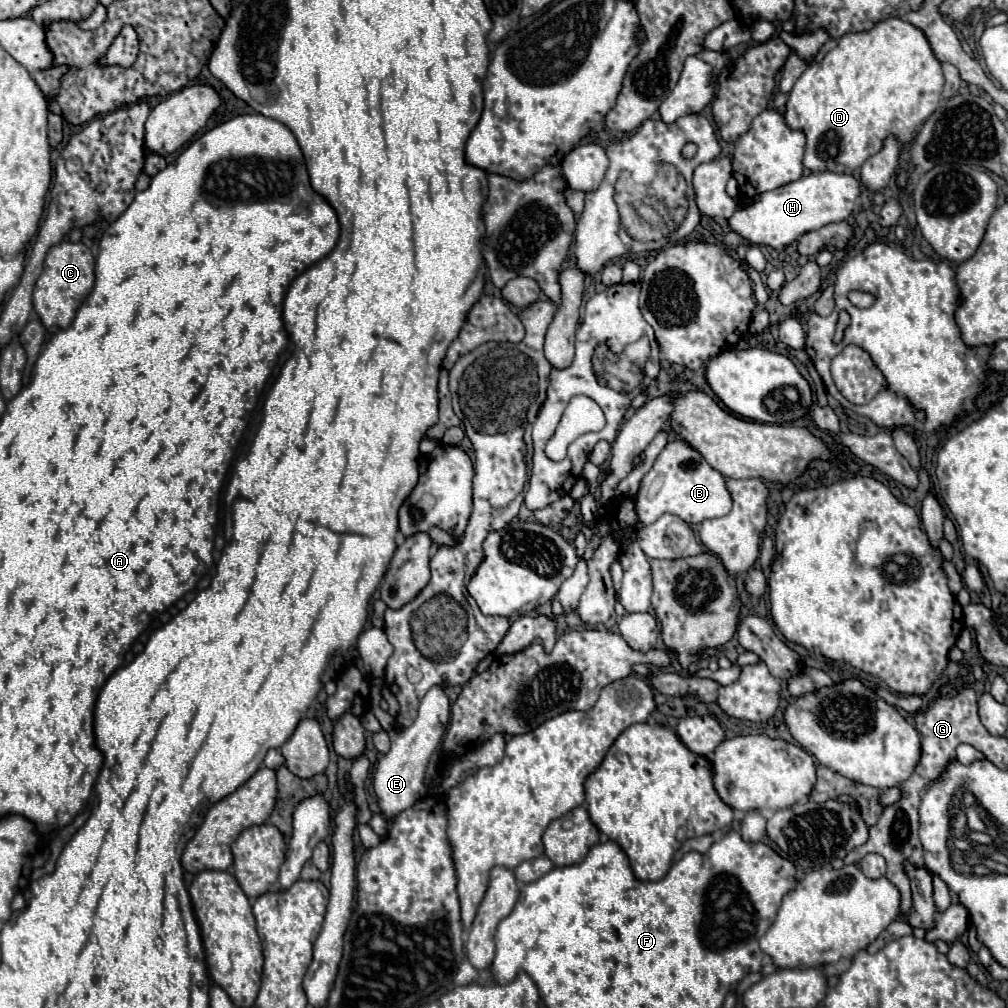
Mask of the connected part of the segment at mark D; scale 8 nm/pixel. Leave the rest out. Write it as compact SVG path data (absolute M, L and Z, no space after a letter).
M886 18L862 34L846 34L822 62L812 64L790 90L784 120L790 130L806 134L804 168L810 172L852 172L882 148L886 136L894 134L902 144L912 142L916 130L938 108L944 86L942 66L934 58L926 36L902 18Z

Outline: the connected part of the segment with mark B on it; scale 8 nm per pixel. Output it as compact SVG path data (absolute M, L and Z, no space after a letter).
M670 440L666 444L666 448L656 458L652 470L642 478L638 494L636 494L636 514L638 514L642 524L652 524L662 514L674 514L674 516L682 518L688 524L700 524L708 518L726 516L730 510L732 510L732 498L726 490L724 476L720 472L716 472L714 468L710 468L710 464L682 440Z

